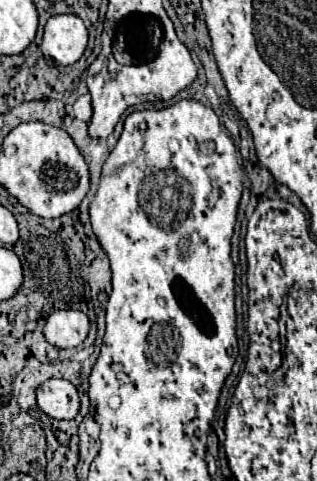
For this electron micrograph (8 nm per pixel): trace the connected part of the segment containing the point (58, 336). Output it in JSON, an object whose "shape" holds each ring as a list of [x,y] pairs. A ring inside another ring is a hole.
{"shape":[[[77,309],[53,311],[47,321],[43,335],[47,343],[59,349],[73,349],[79,347],[89,333],[89,317]]]}

